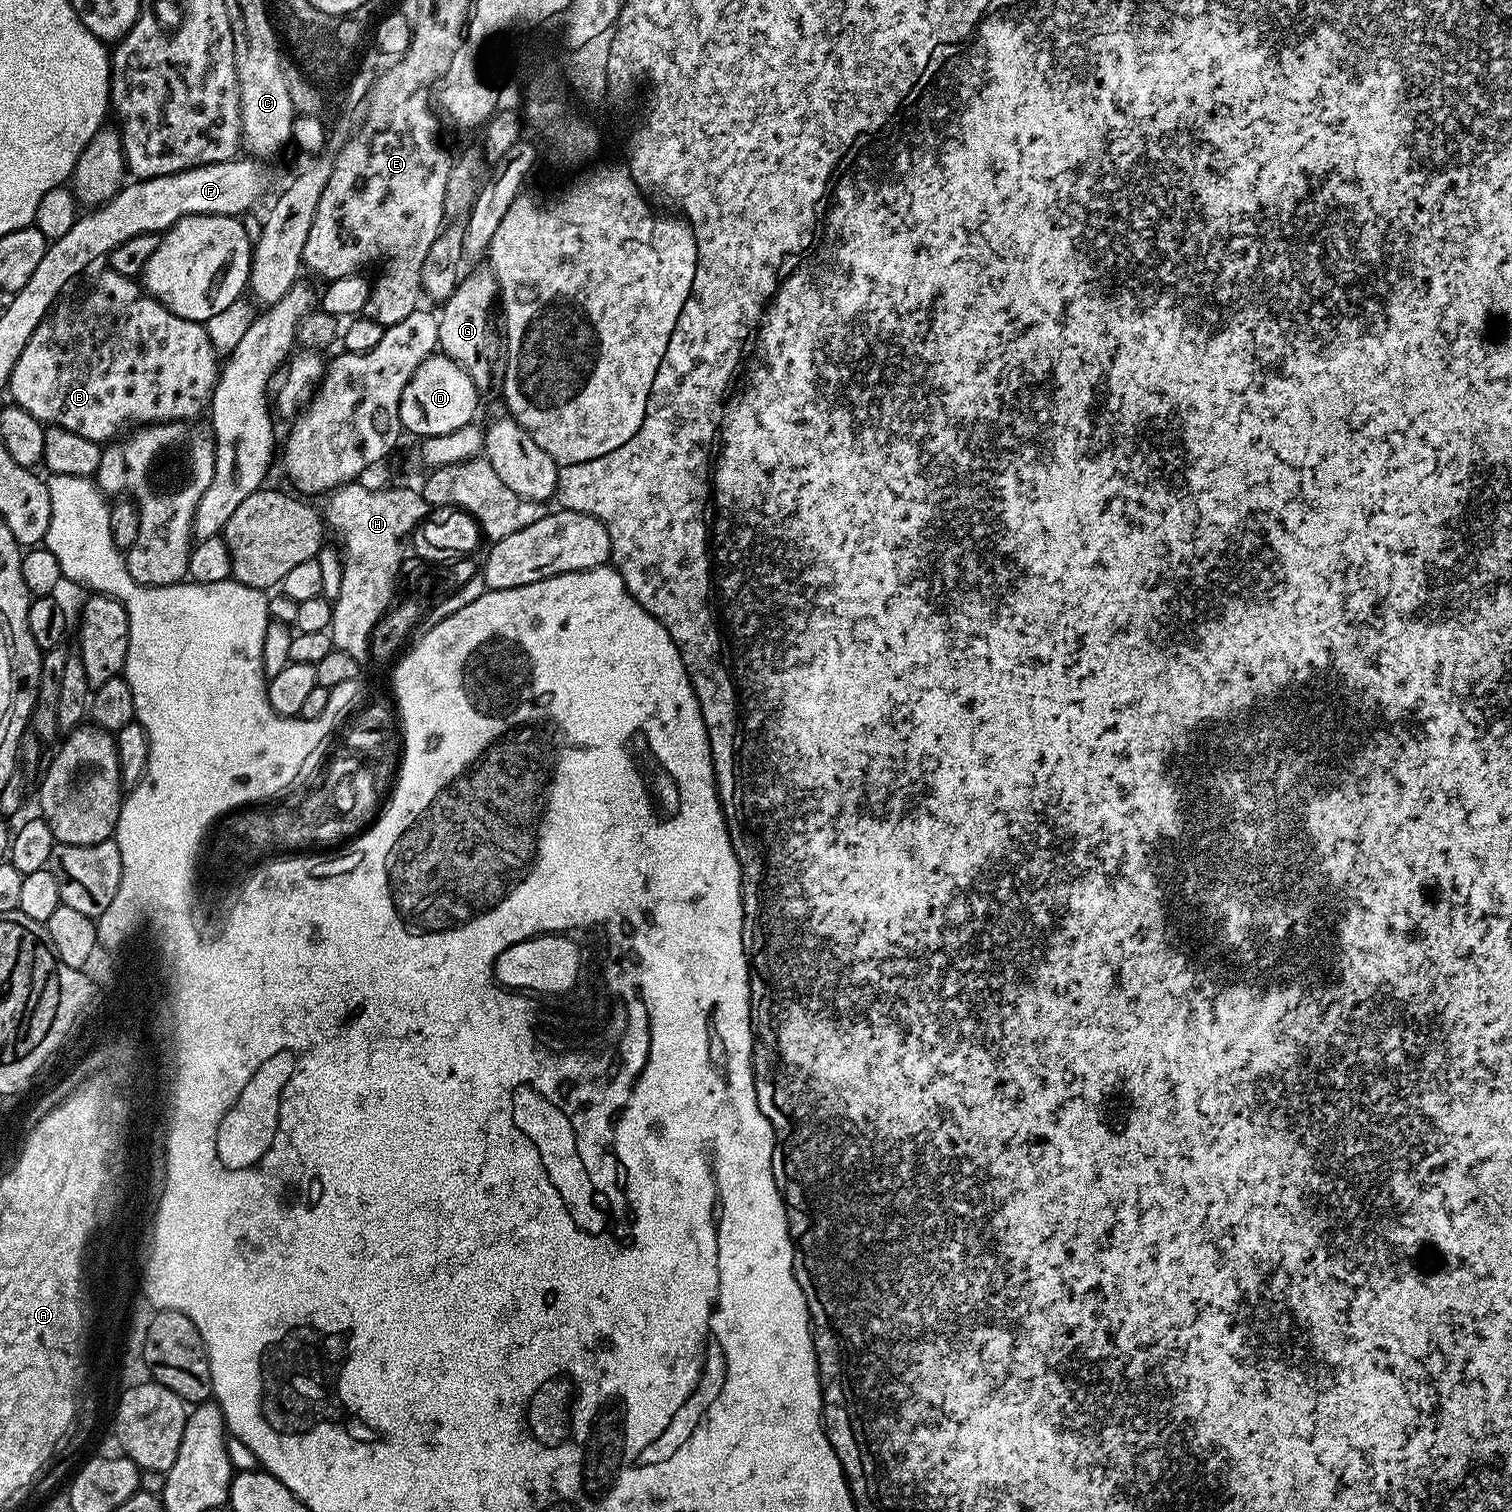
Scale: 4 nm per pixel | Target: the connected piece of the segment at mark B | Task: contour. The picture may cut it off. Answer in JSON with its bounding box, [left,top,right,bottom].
[6,270,218,442]

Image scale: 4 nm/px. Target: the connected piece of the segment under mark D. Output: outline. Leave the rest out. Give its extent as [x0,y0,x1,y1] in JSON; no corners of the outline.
[400,354,477,438]

